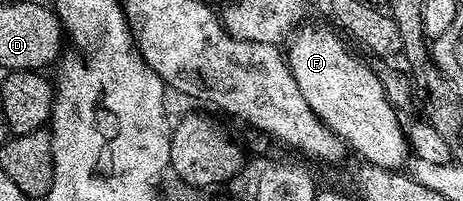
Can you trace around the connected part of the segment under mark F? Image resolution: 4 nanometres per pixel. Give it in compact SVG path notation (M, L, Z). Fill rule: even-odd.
M301 25L300 29L292 35L286 46L288 67L294 76L294 80L298 80L298 88L302 88L302 96L306 96L306 104L310 104L312 111L343 142L351 147L351 149L353 146L364 157L363 161L367 165L381 166L390 171L399 171L403 167L400 165L403 164L404 157L406 157L406 162L410 154L406 130L403 125L400 127L401 115L390 104L390 100L382 88L380 78L377 76L375 69L371 65L368 67L366 63L360 62L358 55L351 54L348 51L349 43L335 29L332 29L332 31L327 30L324 26L308 25Z

